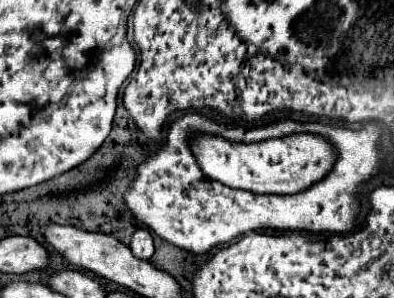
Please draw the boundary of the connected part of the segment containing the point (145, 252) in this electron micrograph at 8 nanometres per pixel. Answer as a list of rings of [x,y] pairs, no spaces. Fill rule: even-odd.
[[[145,228],[137,230],[137,232],[133,234],[133,238],[131,238],[131,244],[129,244],[129,248],[131,248],[133,256],[137,256],[137,258],[143,258],[143,260],[151,260],[153,252],[155,252],[155,248],[153,248],[153,238],[151,238],[151,232],[149,232],[149,230],[145,230]]]

